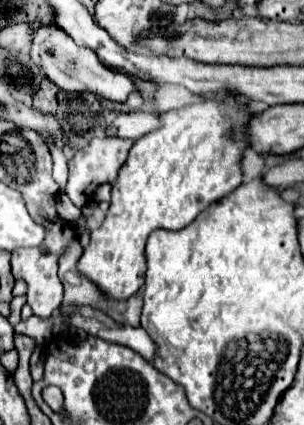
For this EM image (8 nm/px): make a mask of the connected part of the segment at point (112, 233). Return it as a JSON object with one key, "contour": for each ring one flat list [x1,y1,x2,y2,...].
{"contour":[[226,95,224,99,206,97,182,109,160,113,160,127,134,141,126,163,122,165,116,181,112,183,110,209,102,225,90,233,90,245,84,249,78,261,80,273,100,285,100,289,104,289,110,299,128,299,130,295,138,293,144,285,144,247,148,235,160,227,174,231,190,225,190,221,194,221,196,215,204,211,212,201,226,197,242,183,240,161,244,149,250,145,246,139,230,139,230,135,240,133,252,117,254,111,236,95]]}

